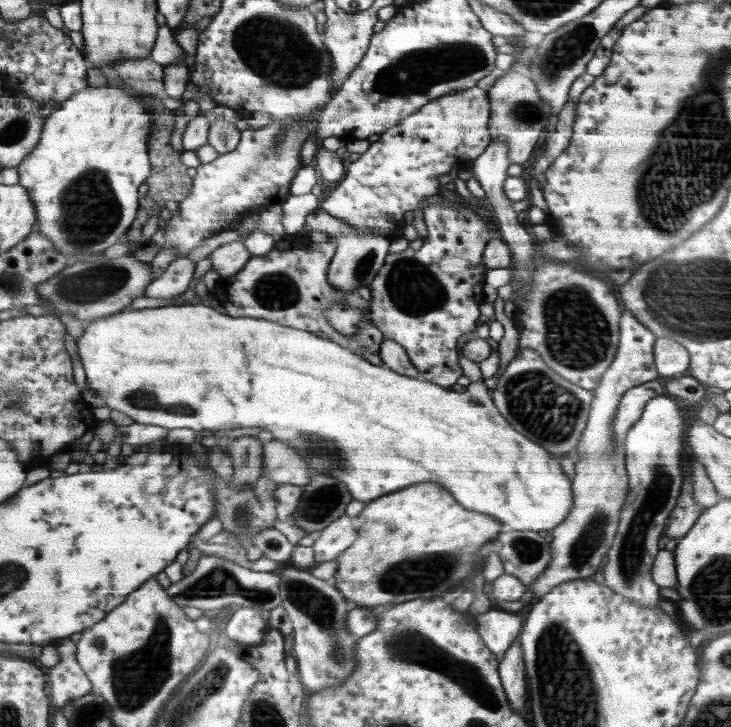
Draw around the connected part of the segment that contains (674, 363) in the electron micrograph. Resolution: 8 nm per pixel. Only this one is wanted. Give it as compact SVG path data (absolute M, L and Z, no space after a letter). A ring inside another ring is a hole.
M658 338L655 342L655 366L660 376L687 374L690 354L680 343L670 338Z

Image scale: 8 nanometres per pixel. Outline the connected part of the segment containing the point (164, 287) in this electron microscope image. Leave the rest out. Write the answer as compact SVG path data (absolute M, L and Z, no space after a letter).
M186 257L174 259L144 290L144 297L170 298L188 290L188 284L195 272L196 262Z

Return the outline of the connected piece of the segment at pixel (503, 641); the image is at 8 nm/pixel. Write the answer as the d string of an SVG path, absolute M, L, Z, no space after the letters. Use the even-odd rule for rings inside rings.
M488 610L477 616L479 633L496 658L502 659L504 652L512 645L512 641L519 636L522 628L522 616L516 612Z

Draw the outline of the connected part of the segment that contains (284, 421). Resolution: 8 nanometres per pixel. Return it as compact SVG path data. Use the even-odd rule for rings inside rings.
M204 301L196 304L168 305L160 308L147 308L138 310L118 311L112 316L94 319L85 323L84 333L76 343L76 358L80 360L82 368L87 376L88 386L95 390L98 398L104 400L104 404L111 410L124 412L136 423L155 424L164 428L191 428L196 430L220 430L238 427L262 427L262 430L270 432L274 440L284 440L290 444L304 458L313 475L326 474L335 480L348 482L352 486L352 498L357 501L368 503L375 498L406 489L418 482L438 482L444 489L452 490L468 510L478 510L492 516L511 530L552 530L560 525L570 514L574 506L575 492L570 488L570 480L560 470L560 464L552 458L552 454L546 451L538 443L532 442L526 435L520 434L499 413L491 393L481 378L472 382L464 392L438 386L424 379L410 378L407 375L398 374L386 366L376 366L362 355L356 354L347 347L340 346L332 339L322 338L310 331L300 330L296 327L286 327L281 323L270 322L268 319L252 317L233 317L232 315L220 314L214 307ZM178 406L188 406L190 410L178 412Z

